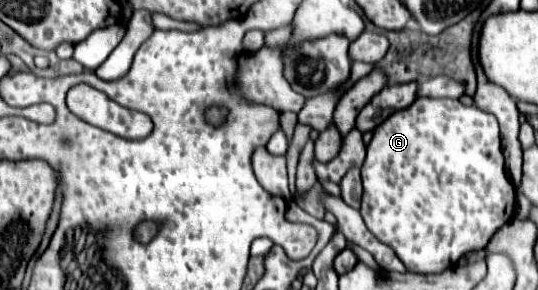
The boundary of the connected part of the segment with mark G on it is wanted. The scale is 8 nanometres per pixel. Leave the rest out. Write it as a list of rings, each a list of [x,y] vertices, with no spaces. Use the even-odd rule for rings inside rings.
[[[417,98],[409,108],[391,114],[373,132],[361,168],[361,216],[367,228],[395,250],[409,272],[433,274],[455,266],[467,252],[483,250],[491,234],[515,212],[515,188],[507,176],[497,118],[453,98]]]

